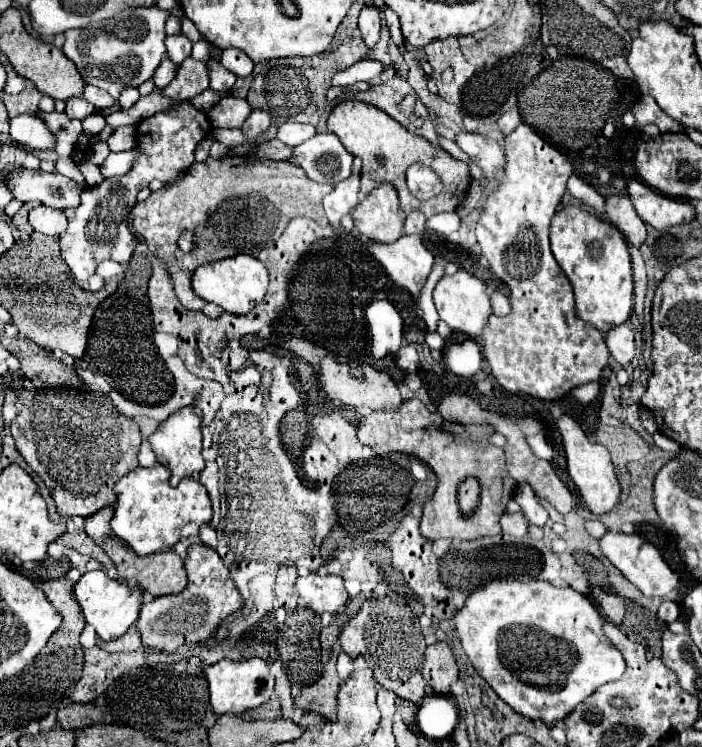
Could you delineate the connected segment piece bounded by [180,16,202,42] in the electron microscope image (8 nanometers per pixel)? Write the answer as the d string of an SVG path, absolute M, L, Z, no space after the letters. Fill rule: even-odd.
M180 16L180 24L182 24L182 34L184 34L184 36L192 38L194 42L196 42L196 40L202 40L202 36L198 34L196 26L194 26L194 24L188 20L188 16Z

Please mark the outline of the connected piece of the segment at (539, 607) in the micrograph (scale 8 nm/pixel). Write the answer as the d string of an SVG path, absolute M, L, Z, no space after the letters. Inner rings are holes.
M520 577L492 580L492 582L484 584L484 586L480 586L480 588L472 590L470 596L468 596L468 600L466 600L466 604L464 604L462 608L458 608L456 614L454 614L454 626L456 626L458 638L460 638L460 642L462 642L462 648L464 648L466 656L470 658L470 662L474 664L474 668L478 670L478 674L490 684L490 688L492 688L510 708L514 708L518 714L522 714L522 716L526 716L526 718L530 718L530 720L540 720L540 722L544 722L544 724L552 724L552 722L558 722L558 720L566 718L568 712L572 712L574 706L580 704L582 700L586 700L596 688L600 688L600 686L606 684L606 682L618 680L618 678L622 676L622 672L624 672L624 658L622 658L622 654L612 646L612 642L604 636L604 632L602 632L602 622L604 622L604 618L600 616L598 608L596 608L584 594L572 590L570 586L554 586L554 584L550 584L550 582L546 580L537 578L521 579Z

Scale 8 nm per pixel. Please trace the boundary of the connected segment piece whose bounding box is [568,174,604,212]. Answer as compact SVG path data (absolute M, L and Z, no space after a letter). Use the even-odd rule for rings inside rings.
M572 174L570 184L568 184L568 190L570 190L570 194L572 194L574 198L578 198L578 200L582 200L584 204L596 208L598 212L604 210L604 196L600 196L600 194L598 194L590 184L586 184L580 176Z

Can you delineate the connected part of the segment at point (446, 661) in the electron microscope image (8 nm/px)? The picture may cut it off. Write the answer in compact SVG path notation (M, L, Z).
M436 642L426 648L422 676L434 688L434 692L450 694L450 686L458 680L458 672L460 668L446 642Z

